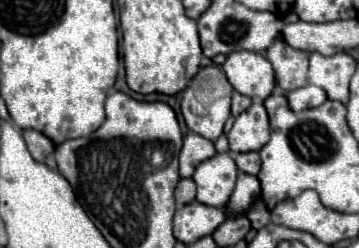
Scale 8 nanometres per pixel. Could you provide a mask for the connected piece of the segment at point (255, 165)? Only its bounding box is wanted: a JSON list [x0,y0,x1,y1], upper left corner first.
[234,151,260,175]

